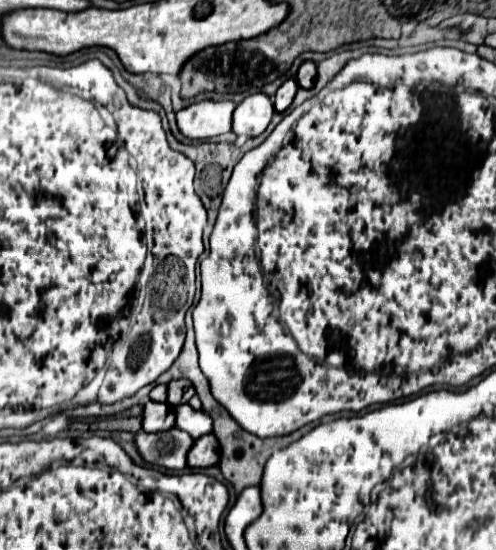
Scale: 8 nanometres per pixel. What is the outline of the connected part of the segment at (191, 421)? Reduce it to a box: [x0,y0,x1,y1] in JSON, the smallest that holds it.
[176,403,212,439]

